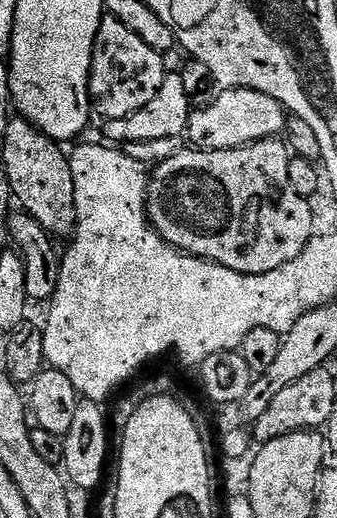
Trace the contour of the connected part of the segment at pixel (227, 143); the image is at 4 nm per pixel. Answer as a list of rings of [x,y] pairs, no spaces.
[[[227,88],[221,90],[215,102],[206,108],[194,107],[189,113],[189,121],[185,127],[185,136],[188,143],[194,149],[207,152],[218,152],[219,150],[231,150],[242,148],[248,144],[254,144],[260,140],[272,140],[280,137],[287,128],[287,113],[278,100],[263,94],[254,88]]]

